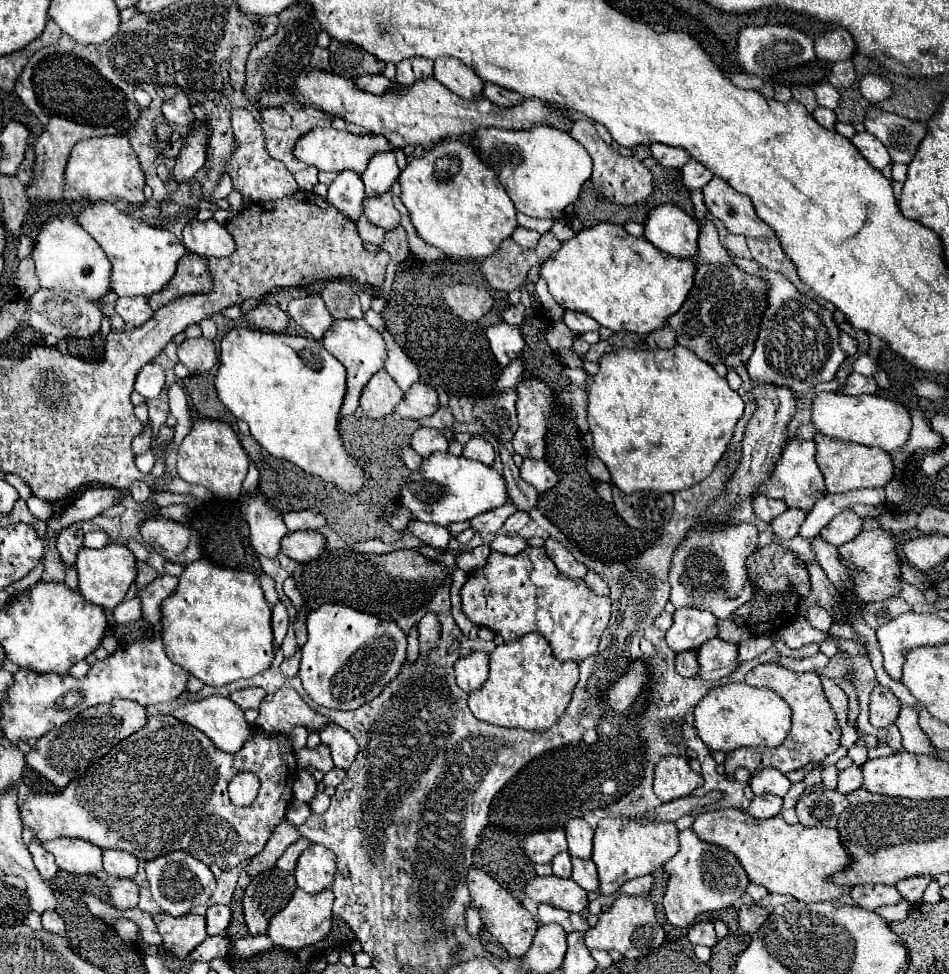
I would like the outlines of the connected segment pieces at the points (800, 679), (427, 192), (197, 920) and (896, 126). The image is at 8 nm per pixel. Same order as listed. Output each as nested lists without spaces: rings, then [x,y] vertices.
[[[759,664],[757,668],[753,668],[747,676],[745,682],[751,686],[767,686],[771,690],[775,690],[781,698],[785,698],[785,702],[791,706],[793,710],[793,726],[789,736],[785,738],[785,742],[777,748],[739,748],[727,754],[725,758],[725,772],[733,774],[735,768],[745,766],[751,772],[757,772],[763,766],[769,768],[779,768],[783,774],[789,770],[797,770],[803,768],[809,762],[823,762],[829,754],[833,754],[839,746],[839,738],[841,738],[841,726],[837,722],[837,714],[831,708],[821,680],[815,672],[805,672],[805,674],[797,674],[797,672],[789,672],[777,664]]]
[[[441,140],[435,144],[429,152],[425,152],[419,158],[413,158],[407,168],[399,176],[401,184],[401,200],[409,208],[411,222],[417,230],[417,234],[431,246],[443,250],[449,256],[459,256],[459,258],[487,258],[491,256],[499,244],[513,234],[517,228],[517,210],[501,186],[497,174],[493,168],[483,162],[479,156],[479,150],[471,144],[465,144],[461,140]]]
[[[159,914],[153,920],[163,938],[163,946],[181,958],[191,954],[207,938],[205,916],[185,914],[181,918],[173,918],[169,914]]]
[[[871,108],[865,114],[863,124],[867,132],[883,142],[895,164],[909,164],[927,134],[925,124],[883,112],[879,108]]]

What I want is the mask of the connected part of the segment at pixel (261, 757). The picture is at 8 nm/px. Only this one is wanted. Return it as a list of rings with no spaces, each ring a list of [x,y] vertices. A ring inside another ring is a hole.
[[[165,714],[149,716],[149,722],[139,732],[121,740],[111,752],[107,752],[87,772],[71,780],[63,792],[57,794],[29,794],[21,806],[23,826],[29,826],[39,842],[55,838],[81,838],[101,850],[115,848],[137,856],[139,860],[155,860],[175,850],[185,850],[199,862],[211,866],[217,864],[221,870],[231,870],[239,862],[259,854],[273,830],[281,820],[289,802],[293,800],[293,782],[297,776],[297,762],[289,748],[287,736],[255,736],[237,754],[221,752],[213,748],[213,742],[197,728]],[[237,772],[255,772],[261,780],[255,802],[247,808],[237,808],[227,796],[227,784]]]

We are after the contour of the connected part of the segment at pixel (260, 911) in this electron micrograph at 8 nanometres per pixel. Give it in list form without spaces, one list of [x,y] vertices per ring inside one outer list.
[[[277,868],[263,872],[261,876],[251,880],[243,896],[245,922],[251,936],[267,934],[269,920],[285,908],[285,904],[293,896],[293,890],[295,890],[293,876],[277,872]]]

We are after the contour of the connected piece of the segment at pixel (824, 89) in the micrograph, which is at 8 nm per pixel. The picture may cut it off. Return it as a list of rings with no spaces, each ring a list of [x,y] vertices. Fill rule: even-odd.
[[[823,82],[823,84],[817,84],[813,86],[813,92],[817,96],[817,104],[823,106],[823,108],[837,108],[839,104],[839,92],[837,88],[833,88],[829,82]]]

